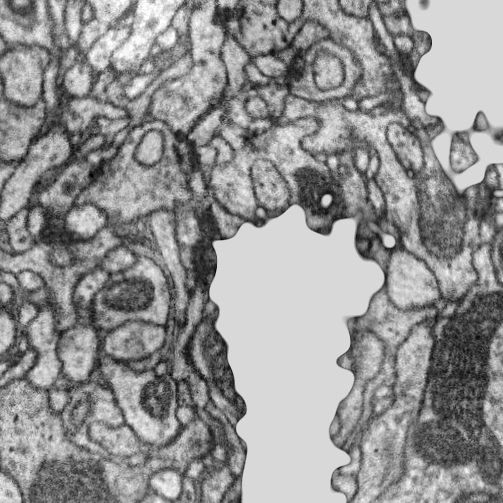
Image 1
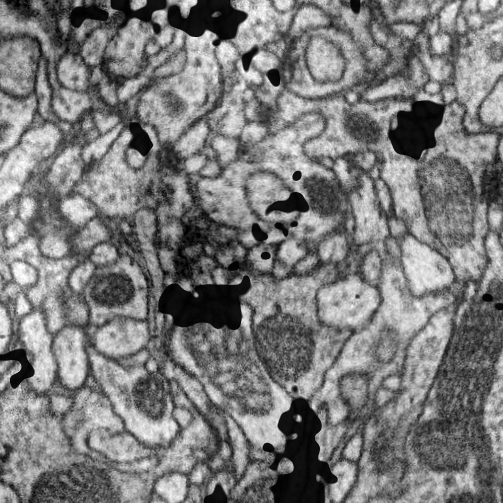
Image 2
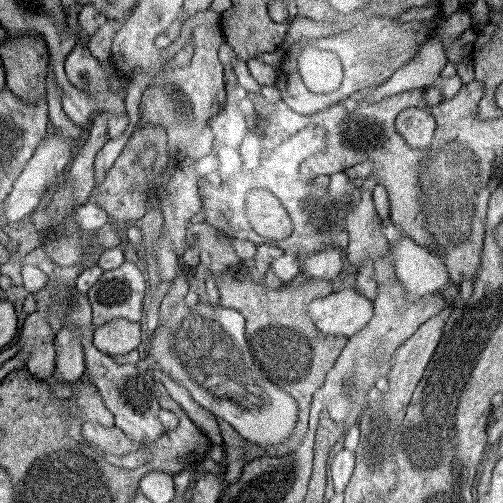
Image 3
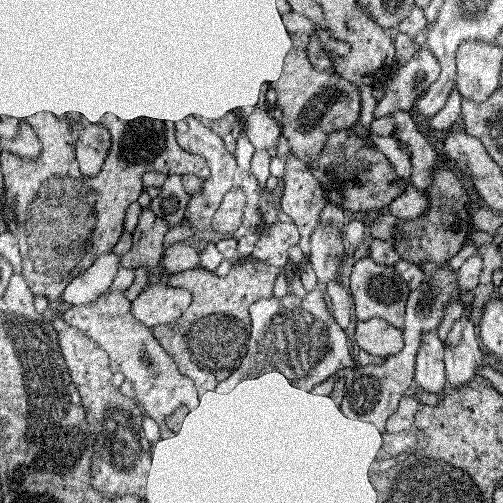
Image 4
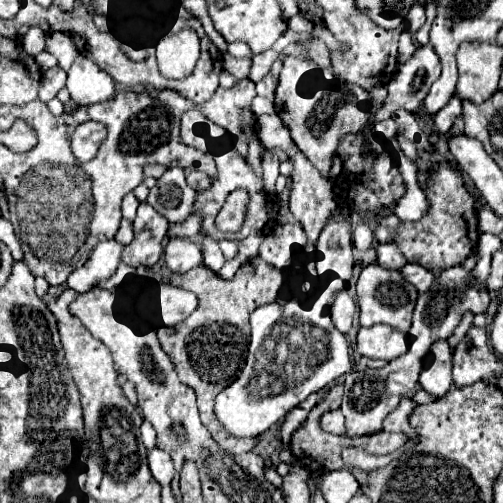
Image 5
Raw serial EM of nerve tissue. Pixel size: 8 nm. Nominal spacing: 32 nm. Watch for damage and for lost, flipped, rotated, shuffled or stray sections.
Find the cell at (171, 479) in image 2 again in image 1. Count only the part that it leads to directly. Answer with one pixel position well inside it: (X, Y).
(168, 483)

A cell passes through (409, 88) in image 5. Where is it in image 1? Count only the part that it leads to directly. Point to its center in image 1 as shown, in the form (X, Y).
(79, 80)

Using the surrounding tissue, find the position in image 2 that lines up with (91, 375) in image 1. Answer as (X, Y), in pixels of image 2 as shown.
(87, 377)

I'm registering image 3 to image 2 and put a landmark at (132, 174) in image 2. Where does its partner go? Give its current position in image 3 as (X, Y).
(142, 178)

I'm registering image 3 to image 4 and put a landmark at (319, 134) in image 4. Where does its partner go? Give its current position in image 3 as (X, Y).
(171, 131)

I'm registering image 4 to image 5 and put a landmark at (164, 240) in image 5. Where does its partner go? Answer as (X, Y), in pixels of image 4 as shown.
(164, 246)

